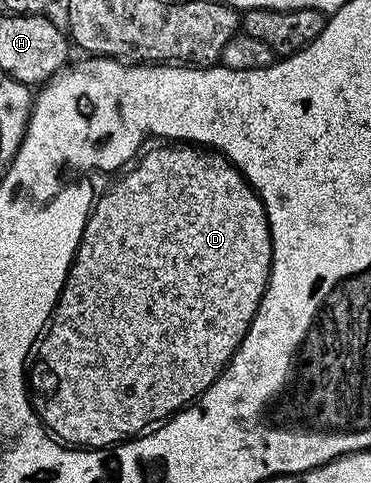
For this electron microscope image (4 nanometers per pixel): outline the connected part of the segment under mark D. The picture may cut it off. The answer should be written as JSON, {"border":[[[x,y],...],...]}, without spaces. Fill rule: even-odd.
{"border":[[[185,143],[163,147],[165,148],[153,149],[150,153],[142,152],[141,162],[139,157],[136,164],[128,170],[130,173],[122,181],[115,182],[98,199],[89,222],[84,222],[81,241],[77,245],[77,254],[73,257],[65,285],[61,288],[61,297],[53,309],[47,332],[40,338],[45,349],[35,349],[35,356],[40,359],[41,365],[31,365],[27,373],[27,388],[31,394],[33,412],[58,441],[70,447],[103,449],[120,445],[123,441],[141,435],[141,425],[145,425],[145,421],[153,421],[153,417],[161,417],[161,413],[172,417],[194,404],[207,391],[207,387],[215,383],[215,379],[236,353],[241,340],[247,335],[253,316],[257,314],[265,288],[269,285],[269,272],[273,270],[273,236],[269,233],[265,203],[257,190],[245,180],[245,176],[232,161],[216,151]]]}

